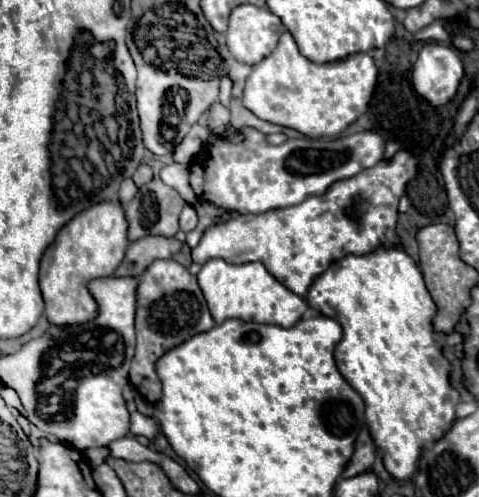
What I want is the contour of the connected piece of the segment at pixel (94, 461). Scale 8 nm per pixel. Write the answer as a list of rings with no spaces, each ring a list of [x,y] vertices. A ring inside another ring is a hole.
[[[99,446],[99,448],[89,448],[87,452],[85,452],[85,456],[87,456],[87,460],[89,460],[89,464],[95,468],[95,466],[101,466],[103,462],[105,462],[105,458],[109,456],[109,448],[107,446]]]

